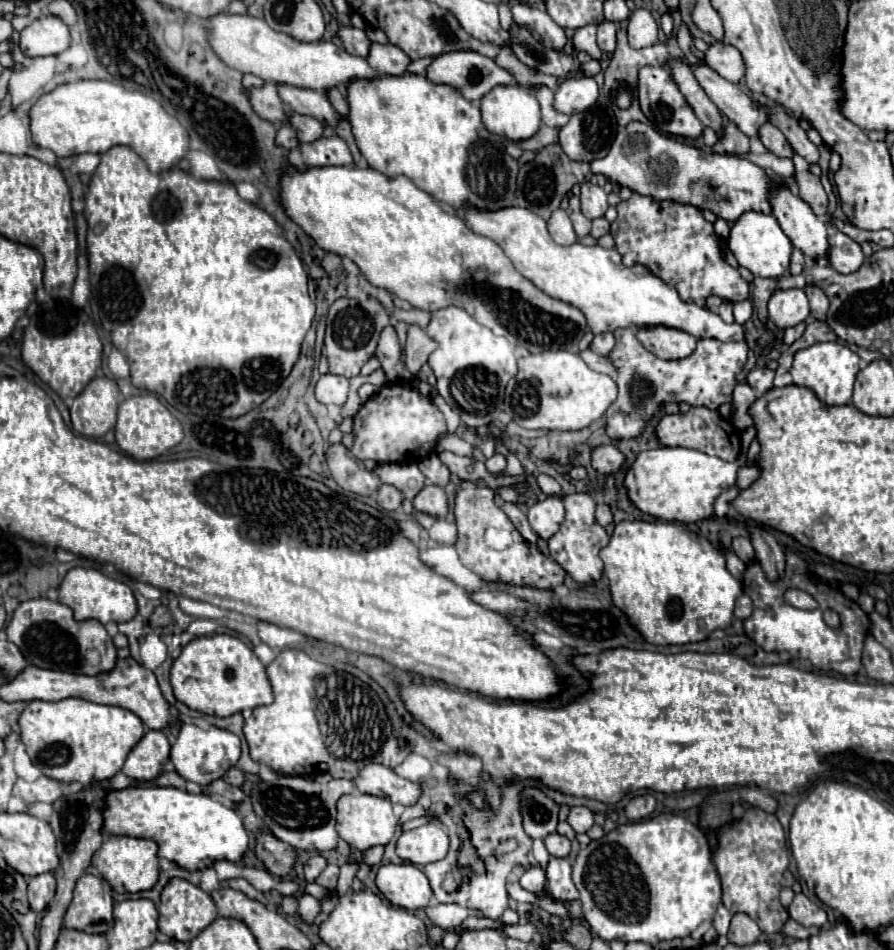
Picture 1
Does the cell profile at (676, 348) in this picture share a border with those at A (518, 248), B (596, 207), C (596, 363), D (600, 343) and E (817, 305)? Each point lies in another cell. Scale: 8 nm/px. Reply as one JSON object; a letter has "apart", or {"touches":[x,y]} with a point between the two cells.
{"A":{"touches":[670,327]},"B":"apart","C":"apart","D":"apart","E":"apart"}

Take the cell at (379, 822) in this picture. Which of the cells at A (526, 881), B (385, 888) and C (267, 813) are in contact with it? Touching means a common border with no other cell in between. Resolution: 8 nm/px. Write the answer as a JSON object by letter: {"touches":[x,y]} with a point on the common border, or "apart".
{"A":"apart","B":"apart","C":{"touches":[335,811]}}

